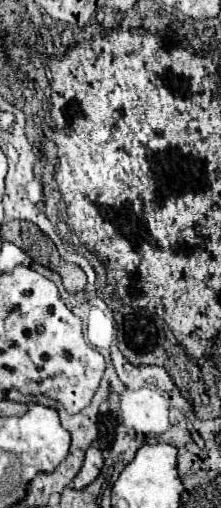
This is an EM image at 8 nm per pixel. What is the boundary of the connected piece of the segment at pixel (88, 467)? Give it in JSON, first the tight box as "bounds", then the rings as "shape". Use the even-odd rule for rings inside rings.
{"bounds":[73,448,103,490],"shape":[[[89,448],[87,454],[85,454],[85,462],[79,470],[79,474],[75,476],[75,482],[73,482],[73,488],[75,490],[81,490],[85,488],[89,482],[93,482],[97,478],[97,474],[101,472],[101,466],[103,466],[103,456],[99,452],[99,448]]]}

